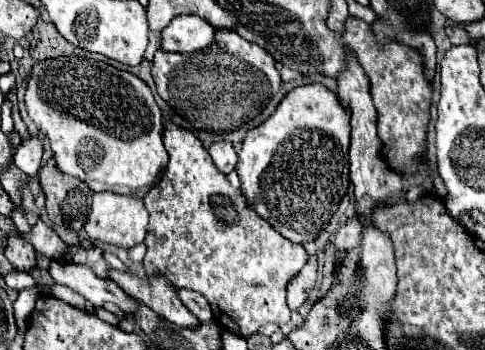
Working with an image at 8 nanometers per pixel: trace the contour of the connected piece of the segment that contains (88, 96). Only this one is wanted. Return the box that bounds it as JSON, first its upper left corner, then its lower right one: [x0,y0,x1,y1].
[26,56,169,198]

